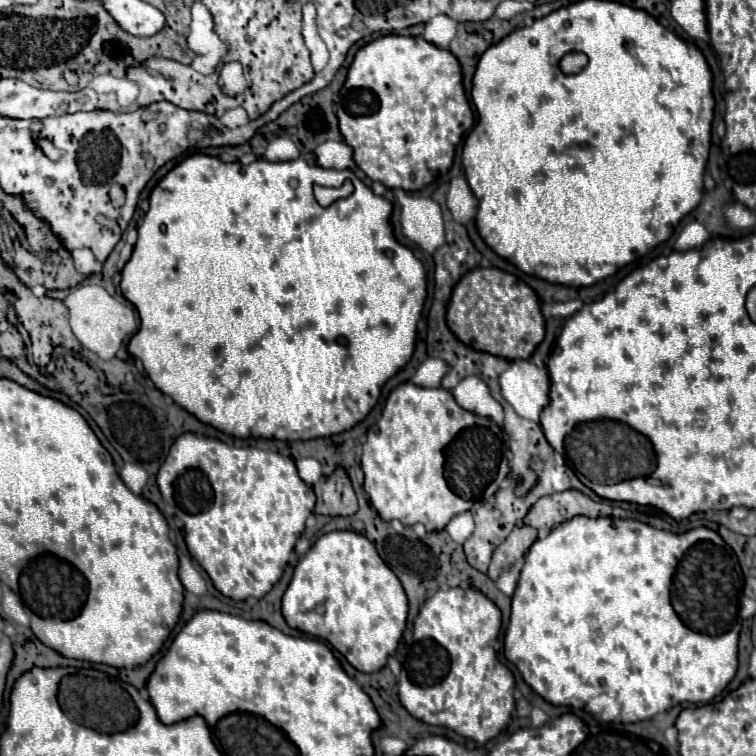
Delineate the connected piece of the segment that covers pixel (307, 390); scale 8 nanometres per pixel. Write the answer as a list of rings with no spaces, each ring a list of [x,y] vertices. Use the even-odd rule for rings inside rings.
[[[195,152],[189,156],[185,161],[181,161],[175,169],[171,169],[161,181],[159,185],[153,189],[151,197],[149,197],[149,211],[145,215],[143,225],[139,227],[139,239],[135,243],[133,255],[129,259],[129,263],[125,265],[123,273],[121,273],[121,291],[123,295],[135,305],[135,309],[139,311],[139,331],[137,335],[133,335],[131,343],[129,343],[129,353],[133,357],[137,357],[143,363],[143,369],[147,371],[147,375],[153,379],[153,383],[157,385],[157,389],[161,389],[163,393],[167,393],[175,403],[179,403],[181,407],[185,407],[189,413],[193,413],[199,421],[213,425],[215,429],[233,435],[233,437],[241,437],[241,439],[287,439],[287,441],[305,441],[305,439],[315,439],[315,437],[329,437],[335,433],[343,433],[347,429],[351,429],[353,425],[357,425],[359,421],[363,421],[367,417],[367,413],[375,407],[379,395],[381,395],[381,387],[385,385],[385,381],[397,373],[401,367],[405,367],[405,363],[411,359],[413,351],[415,351],[415,337],[417,337],[417,321],[421,317],[421,309],[423,303],[427,299],[427,281],[425,281],[425,269],[423,263],[413,255],[413,251],[405,245],[401,245],[395,235],[393,235],[393,225],[391,225],[391,215],[393,215],[393,203],[387,201],[381,195],[375,195],[361,179],[357,179],[357,175],[351,170],[337,170],[337,169],[323,169],[321,165],[315,163],[315,155],[313,153],[301,153],[295,161],[283,161],[283,163],[269,163],[265,159],[257,159],[249,165],[241,165],[241,163],[223,163],[221,159],[215,156]],[[345,179],[351,179],[355,185],[355,191],[351,197],[341,199],[341,203],[333,203],[329,207],[321,207],[315,197],[313,197],[313,185],[319,183],[322,186],[341,186]]]

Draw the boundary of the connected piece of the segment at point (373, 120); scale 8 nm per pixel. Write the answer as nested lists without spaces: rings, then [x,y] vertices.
[[[385,35],[355,53],[347,81],[339,99],[339,129],[355,151],[355,163],[371,181],[379,181],[389,189],[419,191],[437,175],[447,173],[453,165],[455,147],[461,143],[475,123],[475,115],[463,89],[463,75],[457,57],[449,49],[441,49],[423,37]]]

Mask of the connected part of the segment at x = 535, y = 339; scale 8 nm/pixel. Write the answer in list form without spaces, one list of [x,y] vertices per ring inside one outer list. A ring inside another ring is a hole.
[[[479,267],[479,269],[469,271],[457,283],[449,309],[447,309],[447,325],[459,337],[459,341],[463,341],[465,345],[469,345],[477,351],[487,351],[491,355],[497,355],[497,357],[503,357],[509,361],[529,359],[545,337],[545,317],[543,317],[543,313],[539,313],[539,305],[541,305],[541,301],[539,301],[537,293],[527,283],[517,279],[515,275],[505,273],[497,267]]]

